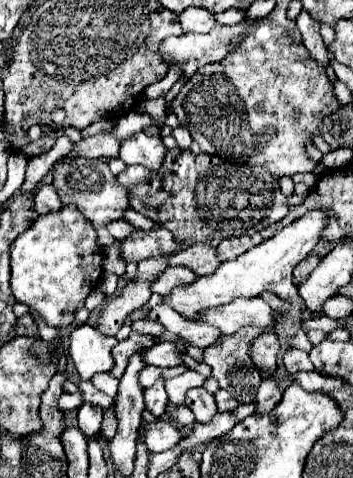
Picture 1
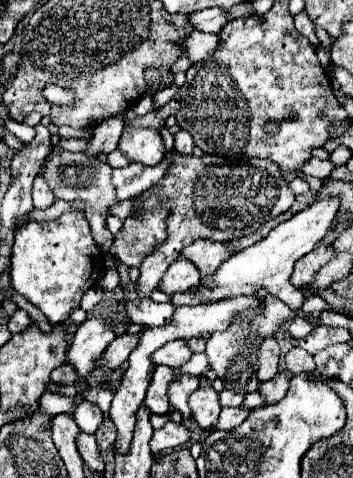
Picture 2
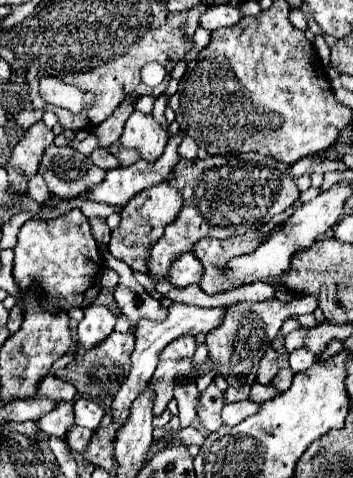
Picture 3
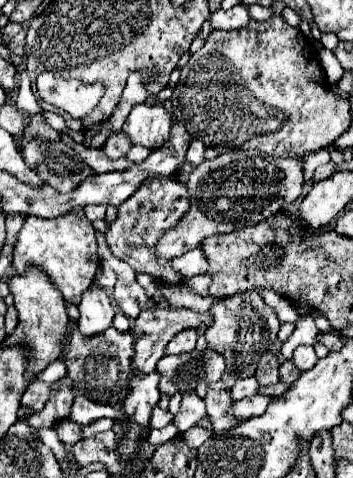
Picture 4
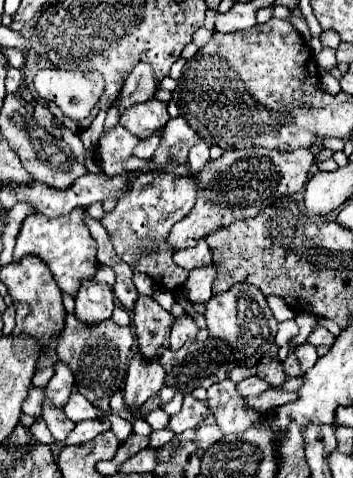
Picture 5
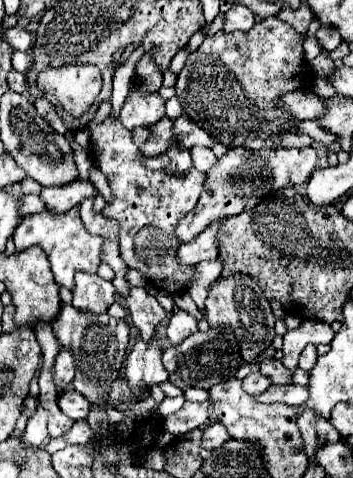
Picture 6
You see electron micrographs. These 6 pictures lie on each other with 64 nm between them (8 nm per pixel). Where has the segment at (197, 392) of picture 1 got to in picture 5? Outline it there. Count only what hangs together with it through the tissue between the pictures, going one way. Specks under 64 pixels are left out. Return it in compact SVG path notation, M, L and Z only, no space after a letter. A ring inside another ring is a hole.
M222 380L208 388L208 408L224 434L246 432L246 428L264 420L264 414L244 408L245 399L238 394L236 386L230 380Z

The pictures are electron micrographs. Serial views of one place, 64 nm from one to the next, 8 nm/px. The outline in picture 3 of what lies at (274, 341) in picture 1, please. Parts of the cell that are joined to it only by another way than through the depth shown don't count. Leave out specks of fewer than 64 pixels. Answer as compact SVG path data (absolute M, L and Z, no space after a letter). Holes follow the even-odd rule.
M268 346L262 360L260 360L260 368L258 368L258 376L256 376L256 382L260 384L270 384L274 380L278 372L278 352Z

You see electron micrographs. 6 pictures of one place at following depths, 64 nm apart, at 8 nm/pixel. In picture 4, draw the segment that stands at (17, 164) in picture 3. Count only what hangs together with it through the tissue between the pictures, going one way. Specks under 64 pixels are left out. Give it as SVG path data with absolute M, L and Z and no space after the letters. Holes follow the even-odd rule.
M36 114L36 116L32 116L30 118L30 122L28 122L28 126L26 126L26 132L28 134L24 134L24 142L28 142L28 140L50 140L50 142L54 142L54 140L60 140L60 132L58 130L54 130L54 128L50 128L50 126L46 126L46 122L44 122L44 118L42 118L42 114Z

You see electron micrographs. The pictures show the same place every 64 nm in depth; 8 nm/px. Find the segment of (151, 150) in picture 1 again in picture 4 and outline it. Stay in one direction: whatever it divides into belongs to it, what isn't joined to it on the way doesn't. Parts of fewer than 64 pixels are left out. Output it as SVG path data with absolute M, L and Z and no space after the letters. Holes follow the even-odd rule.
M138 104L132 108L124 122L124 134L132 144L140 144L148 150L158 150L164 146L170 134L172 118L160 104Z

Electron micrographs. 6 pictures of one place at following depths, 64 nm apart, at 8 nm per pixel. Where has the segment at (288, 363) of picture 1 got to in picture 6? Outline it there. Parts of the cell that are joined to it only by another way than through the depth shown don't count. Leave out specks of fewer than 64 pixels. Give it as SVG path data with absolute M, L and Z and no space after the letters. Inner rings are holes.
M306 346L306 348L302 350L302 354L300 354L300 368L306 370L306 372L312 370L314 364L316 364L316 358L318 358L316 346Z

